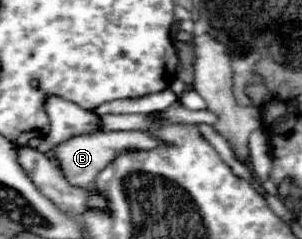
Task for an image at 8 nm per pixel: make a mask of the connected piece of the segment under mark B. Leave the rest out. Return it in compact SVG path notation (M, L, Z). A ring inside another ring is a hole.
M132 130L132 132L96 132L96 134L86 134L86 136L76 136L70 138L68 142L62 142L56 146L56 160L60 162L66 178L74 186L90 186L94 178L108 166L112 164L124 150L154 150L162 146L164 142L148 132Z

